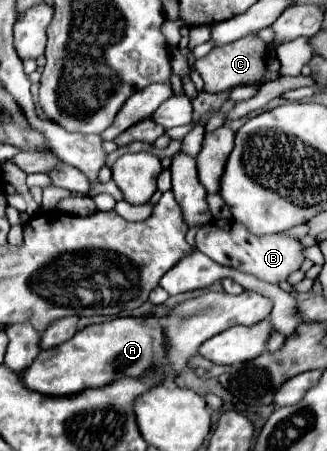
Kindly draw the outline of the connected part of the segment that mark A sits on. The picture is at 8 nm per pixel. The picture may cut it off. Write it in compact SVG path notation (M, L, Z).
M118 317L114 321L88 325L82 331L78 331L72 339L62 343L60 347L52 347L46 351L40 351L40 355L34 359L34 363L20 373L20 381L30 391L38 391L44 395L72 395L88 387L104 387L112 383L112 379L120 377L136 377L144 371L156 367L164 359L164 335L160 335L160 323L154 317Z

